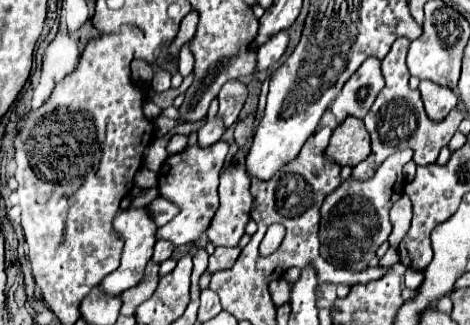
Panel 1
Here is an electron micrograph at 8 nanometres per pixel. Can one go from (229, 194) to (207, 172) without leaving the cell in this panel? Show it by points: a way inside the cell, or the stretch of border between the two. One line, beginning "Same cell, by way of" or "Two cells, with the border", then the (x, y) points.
Two cells, with the border (205, 236), (206, 230), (210, 227), (212, 218), (216, 215), (216, 212), (219, 208), (219, 177), (221, 171), (225, 169)

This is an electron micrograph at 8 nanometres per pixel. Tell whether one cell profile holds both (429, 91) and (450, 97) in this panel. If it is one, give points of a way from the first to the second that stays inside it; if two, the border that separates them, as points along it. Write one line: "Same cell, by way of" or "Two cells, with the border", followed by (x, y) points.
Same cell, by way of (440, 96)

